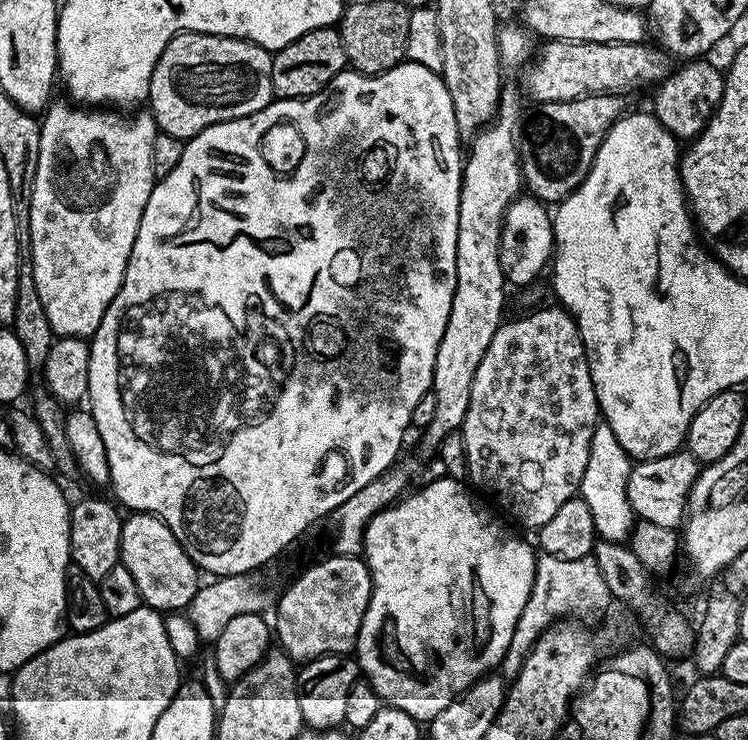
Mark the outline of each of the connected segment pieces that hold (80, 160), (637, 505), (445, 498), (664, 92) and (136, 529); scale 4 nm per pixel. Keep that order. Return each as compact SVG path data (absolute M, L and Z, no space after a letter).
M49 103L40 120L38 170L34 174L30 202L34 286L57 337L91 338L122 286L134 238L142 222L142 210L146 210L146 202L150 202L156 180L152 163L158 129L156 119L148 110L140 110L144 112L137 116L123 116L120 110L56 103Z
M687 450L633 463L626 482L626 498L629 499L634 516L646 522L654 522L654 526L679 529L684 523L688 495L700 476L700 469L701 465Z
M445 478L429 480L417 488L420 488L417 492L409 491L392 507L383 508L381 512L376 513L376 517L368 523L368 529L364 532L362 559L372 575L372 593L368 609L362 618L362 630L358 634L354 656L359 663L363 679L368 680L370 686L374 686L374 690L387 707L406 710L406 714L410 714L410 718L417 722L427 722L442 714L442 710L446 710L446 706L457 700L475 680L489 675L503 665L510 638L514 638L514 626L518 626L518 618L522 614L522 606L526 606L526 598L530 598L530 590L536 577L537 553L532 552L531 546L522 537L511 536L507 526L499 520L501 517L487 503L479 504L475 500L477 497L470 491L467 483Z
M697 58L673 67L672 73L655 85L656 97L650 105L656 120L677 141L691 142L700 135L708 124L708 119L716 113L716 107L722 102L725 73L711 64L711 59Z
M132 512L129 519L124 522L120 563L124 564L126 570L130 570L130 575L134 577L141 601L161 614L176 614L187 609L188 603L192 601L202 583L198 566L186 554L186 550L180 545L180 539L170 530L170 526L166 526L166 522L162 522L159 516L153 516L150 512Z

